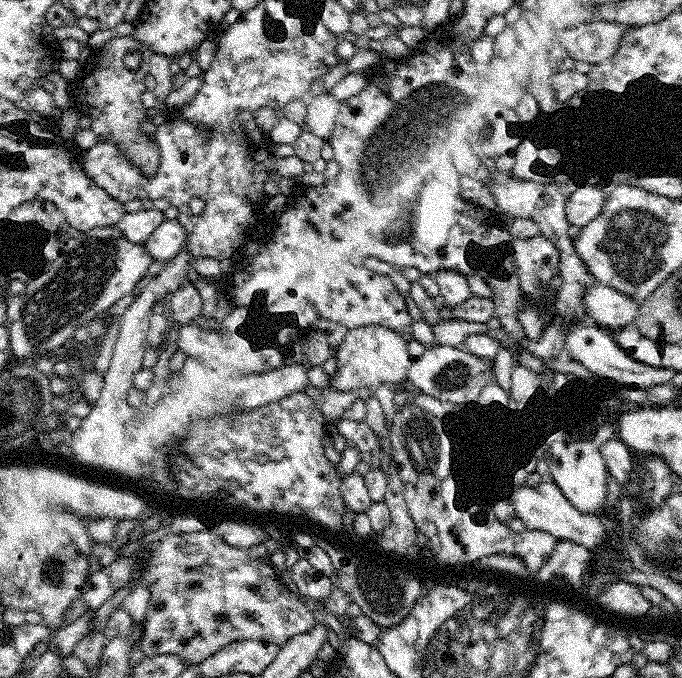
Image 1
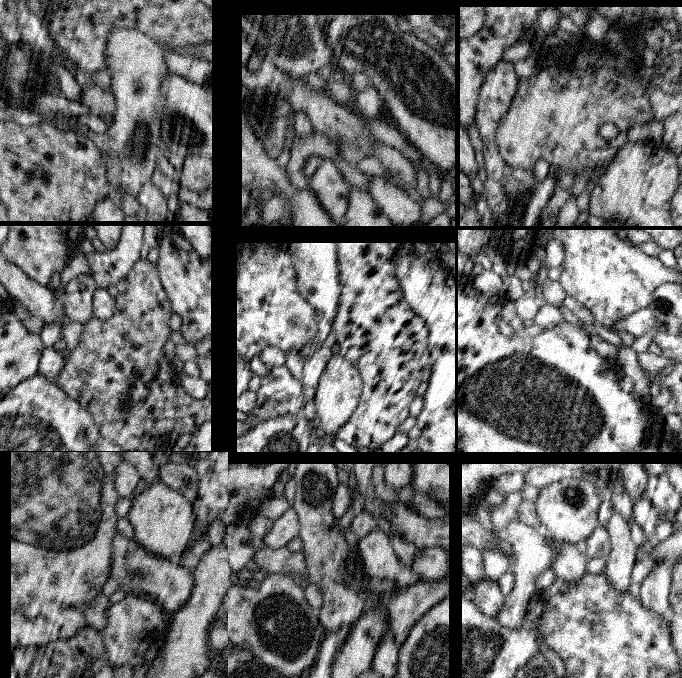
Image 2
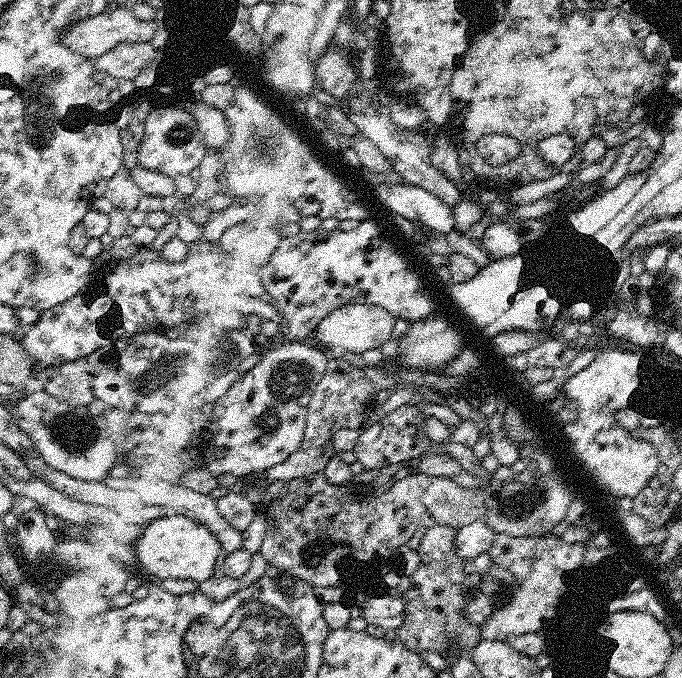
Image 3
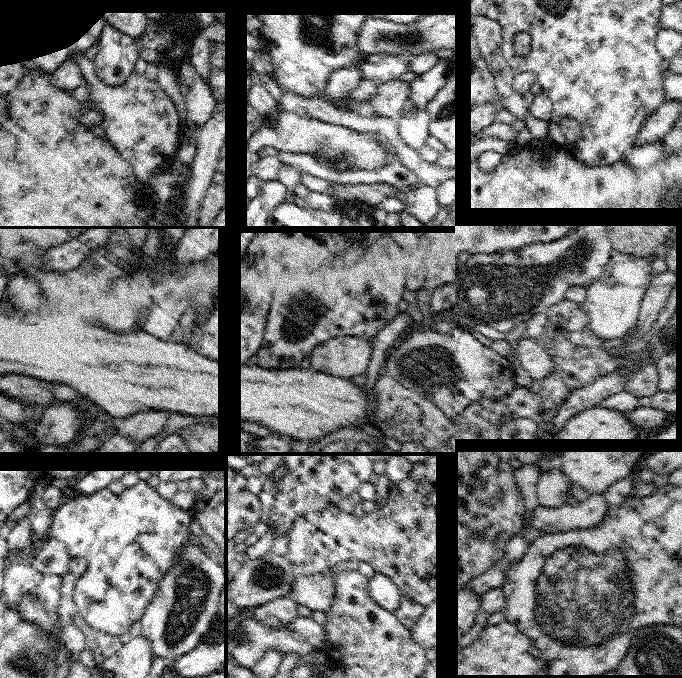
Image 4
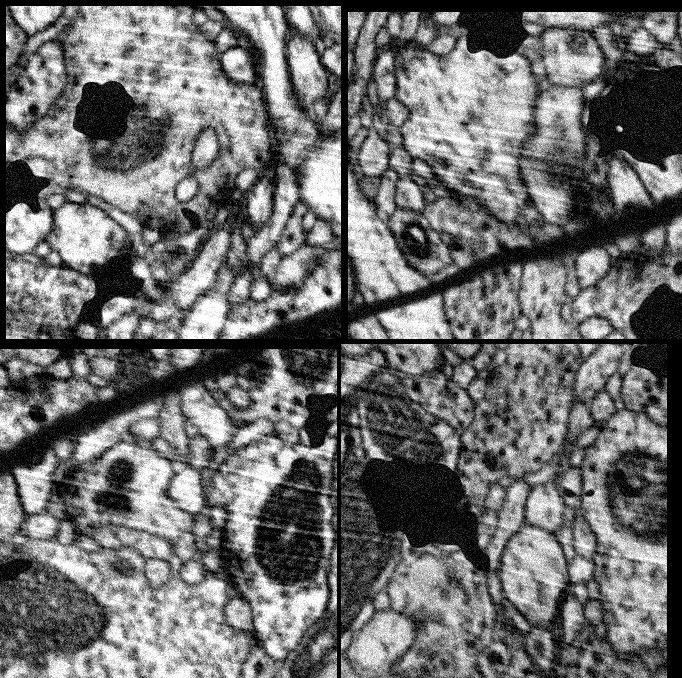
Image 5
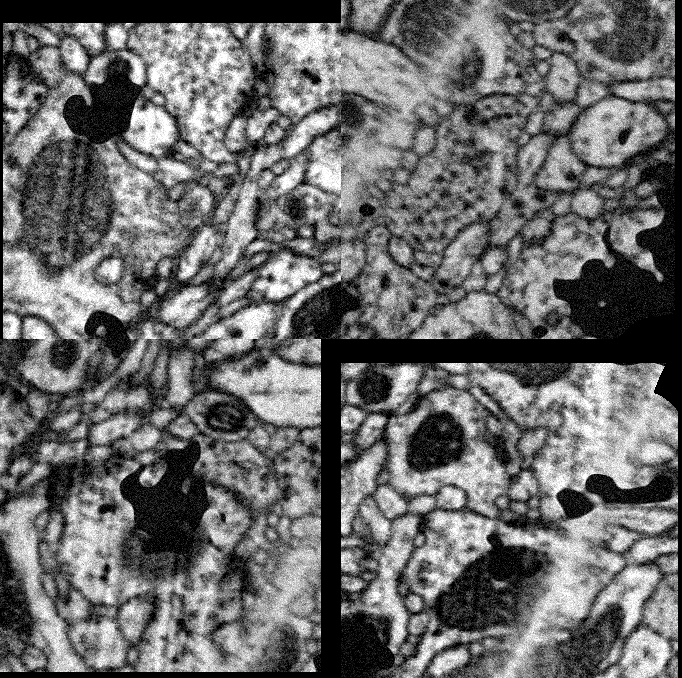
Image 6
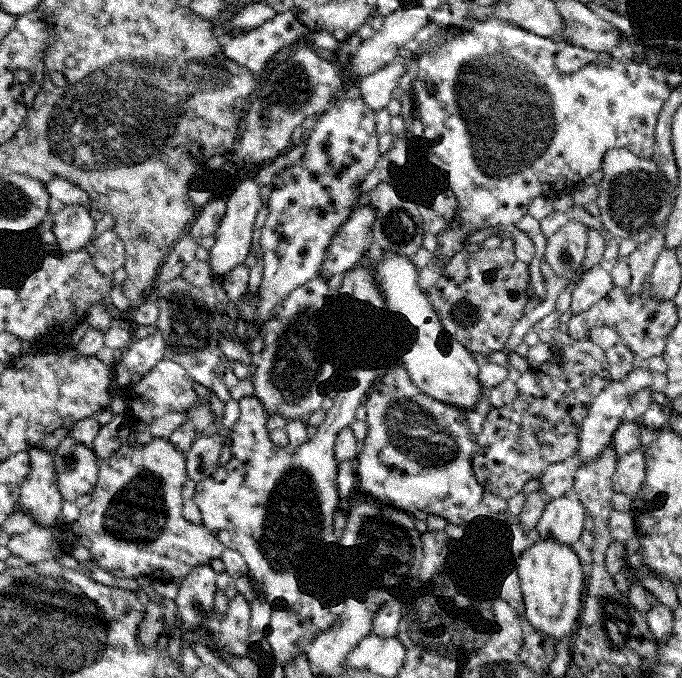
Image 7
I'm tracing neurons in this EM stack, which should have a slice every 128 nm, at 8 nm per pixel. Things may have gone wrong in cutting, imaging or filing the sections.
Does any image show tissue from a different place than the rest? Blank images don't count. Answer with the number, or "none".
none

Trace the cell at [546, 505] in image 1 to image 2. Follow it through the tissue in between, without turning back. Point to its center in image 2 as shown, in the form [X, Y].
[182, 660]

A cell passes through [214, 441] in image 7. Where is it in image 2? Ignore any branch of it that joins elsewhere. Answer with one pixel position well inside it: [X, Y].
[390, 346]

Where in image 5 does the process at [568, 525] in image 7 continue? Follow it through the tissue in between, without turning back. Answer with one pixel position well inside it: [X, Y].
[544, 508]

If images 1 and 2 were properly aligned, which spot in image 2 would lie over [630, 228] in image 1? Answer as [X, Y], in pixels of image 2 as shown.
[473, 655]

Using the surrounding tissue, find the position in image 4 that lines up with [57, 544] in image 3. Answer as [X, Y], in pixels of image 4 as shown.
[668, 382]

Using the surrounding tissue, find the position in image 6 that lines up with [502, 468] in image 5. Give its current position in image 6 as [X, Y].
[502, 142]

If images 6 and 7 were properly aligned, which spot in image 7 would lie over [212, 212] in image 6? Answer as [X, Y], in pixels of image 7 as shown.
[164, 254]

